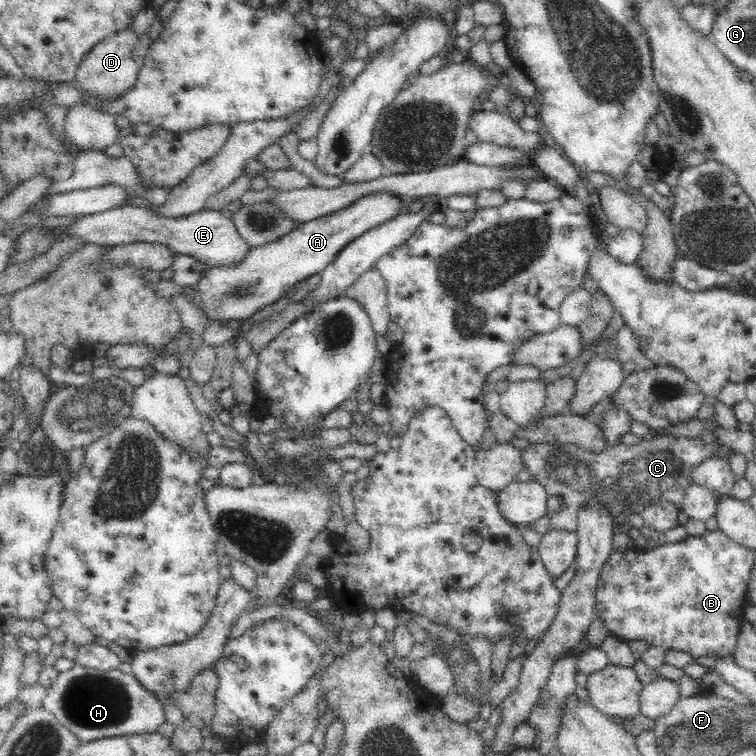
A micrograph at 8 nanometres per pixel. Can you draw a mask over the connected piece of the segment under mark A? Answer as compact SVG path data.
M385 192L370 194L334 214L300 223L294 232L282 236L276 242L250 248L238 266L206 268L204 278L194 286L198 308L202 307L204 320L218 319L225 323L242 320L263 306L276 302L296 282L321 273L352 240L404 210L405 202L399 196L390 196Z

